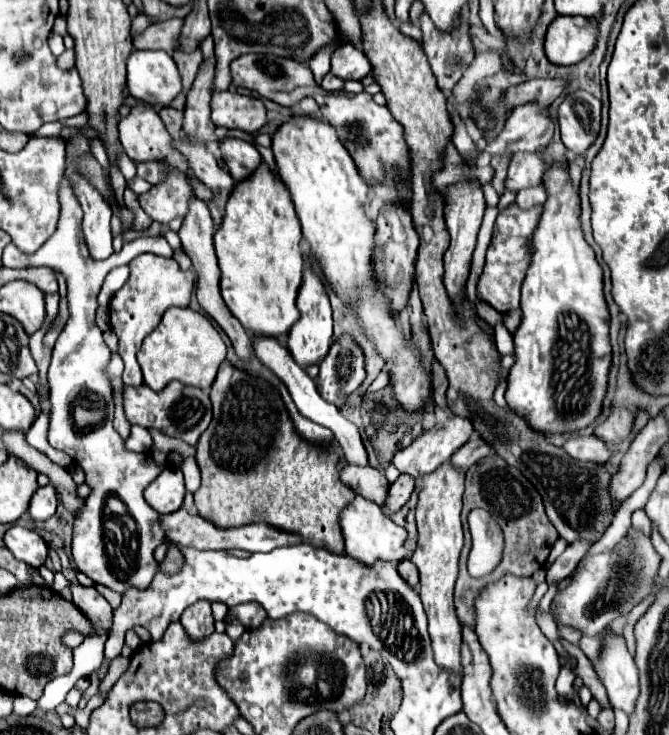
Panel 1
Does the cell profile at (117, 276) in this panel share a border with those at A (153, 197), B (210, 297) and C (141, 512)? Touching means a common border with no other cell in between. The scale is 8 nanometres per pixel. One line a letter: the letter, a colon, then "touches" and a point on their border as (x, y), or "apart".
A: apart
B: apart
C: touches (103, 282)

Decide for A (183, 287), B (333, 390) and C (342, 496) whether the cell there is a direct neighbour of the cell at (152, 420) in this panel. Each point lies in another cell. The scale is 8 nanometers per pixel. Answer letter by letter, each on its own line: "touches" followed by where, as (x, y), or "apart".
A: touches (134, 385)
B: apart
C: touches (211, 418)

